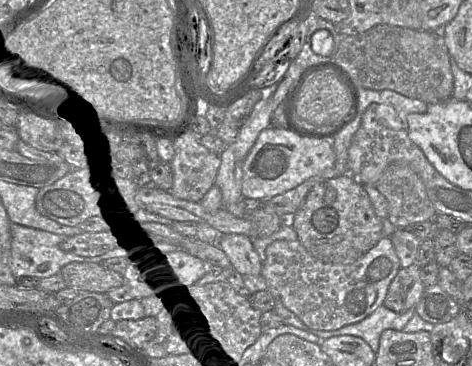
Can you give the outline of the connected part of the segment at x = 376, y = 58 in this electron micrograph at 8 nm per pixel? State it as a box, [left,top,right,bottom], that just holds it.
[333,24,454,105]

